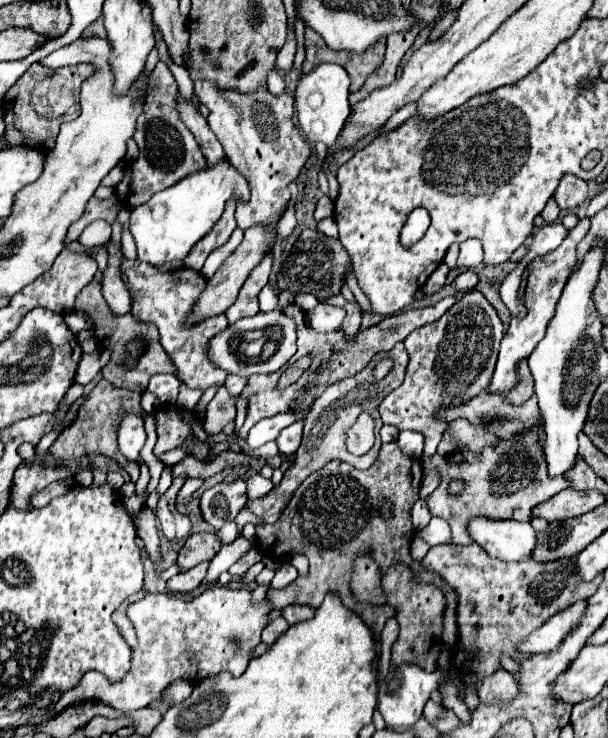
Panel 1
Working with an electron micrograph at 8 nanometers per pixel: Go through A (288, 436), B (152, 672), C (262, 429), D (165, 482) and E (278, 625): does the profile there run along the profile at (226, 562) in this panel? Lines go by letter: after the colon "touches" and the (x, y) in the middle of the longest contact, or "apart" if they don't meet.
A: apart
B: touches (208, 586)
C: apart
D: apart
E: apart

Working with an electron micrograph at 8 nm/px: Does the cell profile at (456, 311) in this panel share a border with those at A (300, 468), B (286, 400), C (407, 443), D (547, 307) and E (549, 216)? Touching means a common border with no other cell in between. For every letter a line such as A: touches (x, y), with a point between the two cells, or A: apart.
A: touches (404, 372)
B: touches (437, 319)
C: touches (420, 433)
D: touches (496, 360)
E: apart

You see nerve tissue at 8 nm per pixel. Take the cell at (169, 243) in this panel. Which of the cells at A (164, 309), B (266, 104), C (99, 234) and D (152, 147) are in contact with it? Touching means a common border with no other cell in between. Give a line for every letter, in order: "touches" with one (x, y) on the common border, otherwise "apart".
A: touches (149, 263)
B: touches (244, 179)
C: apart
D: touches (167, 187)

